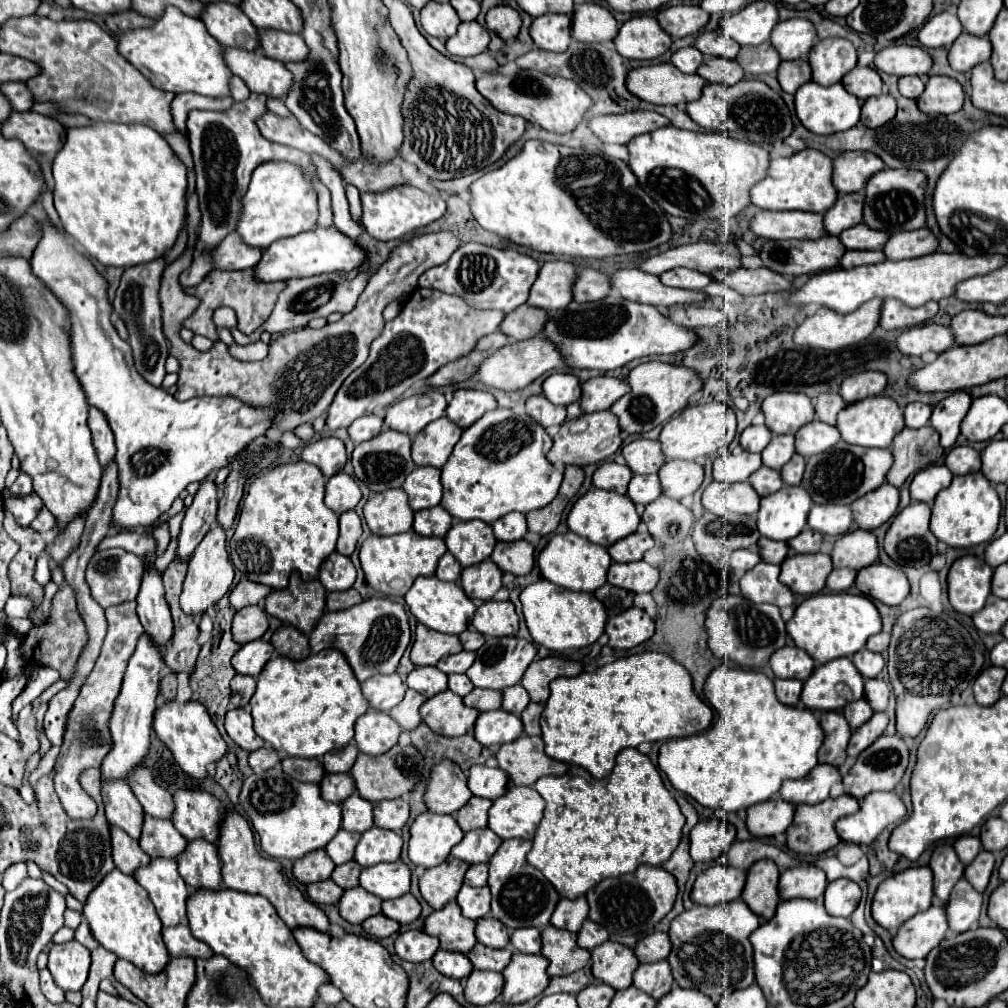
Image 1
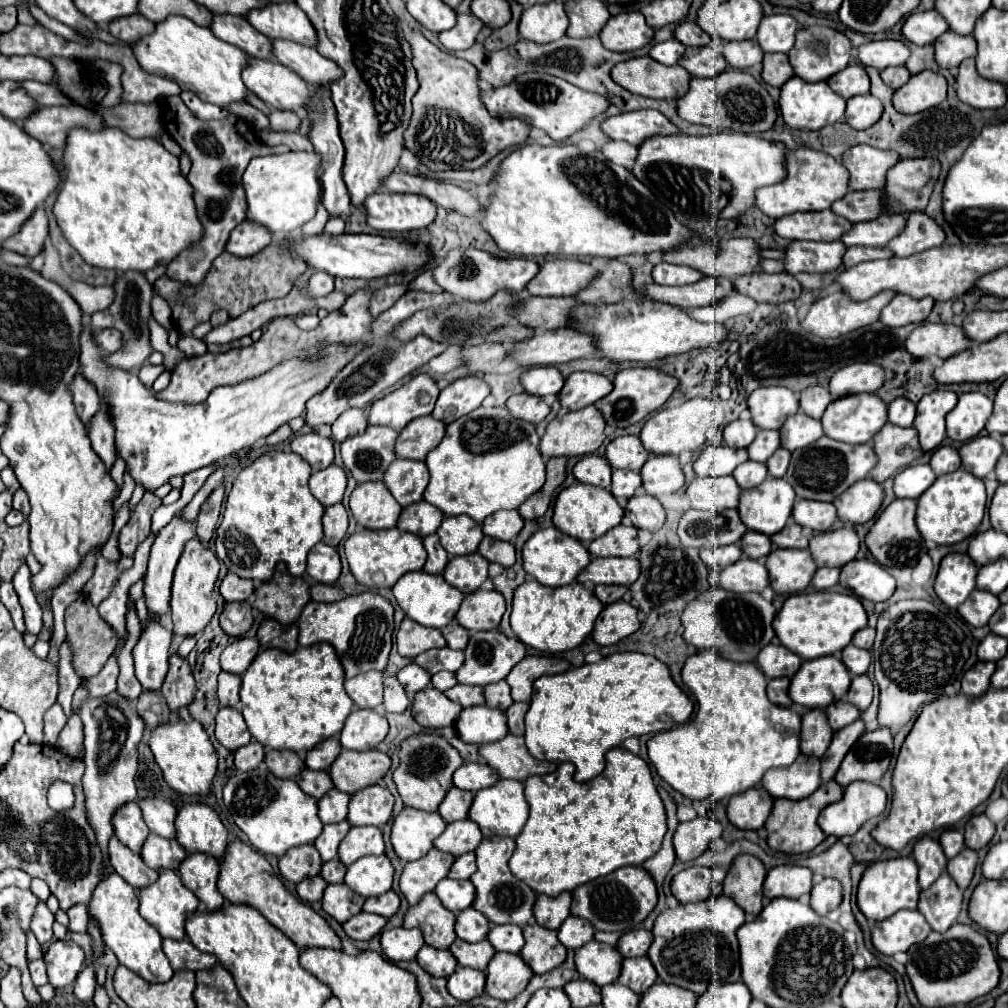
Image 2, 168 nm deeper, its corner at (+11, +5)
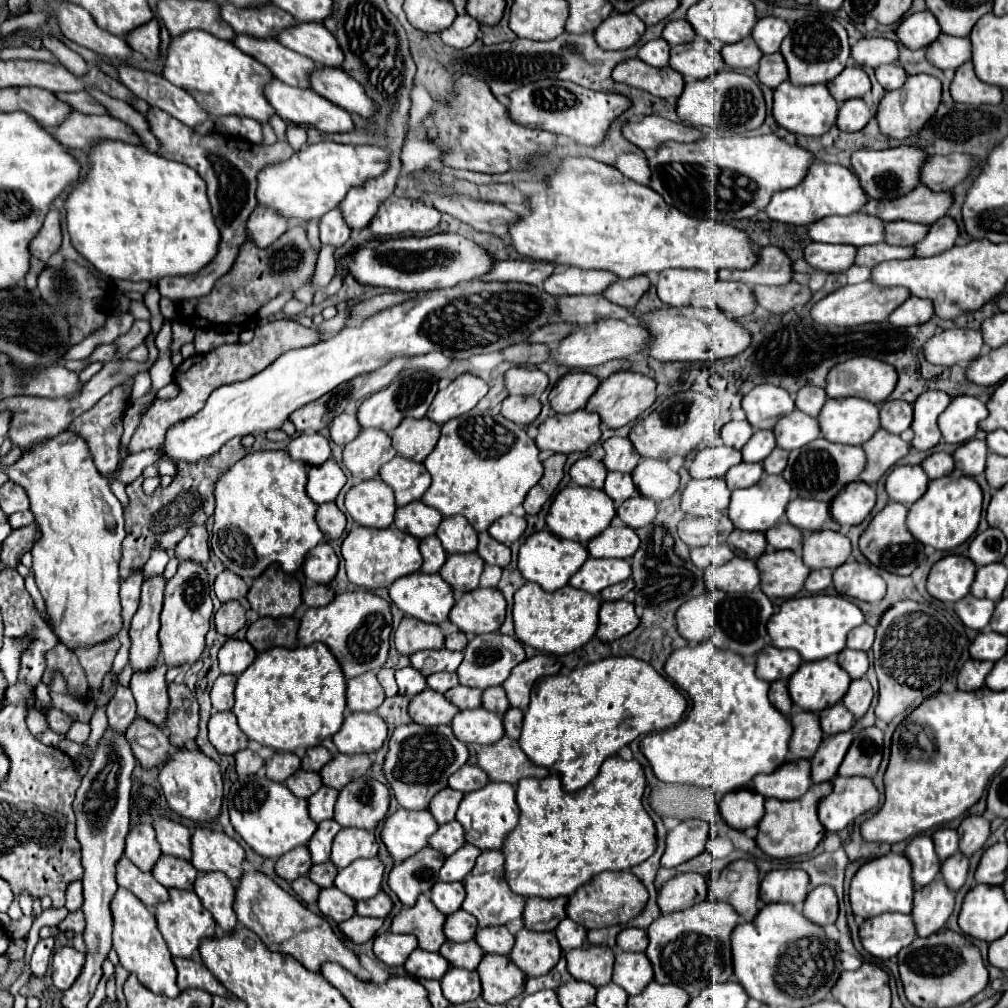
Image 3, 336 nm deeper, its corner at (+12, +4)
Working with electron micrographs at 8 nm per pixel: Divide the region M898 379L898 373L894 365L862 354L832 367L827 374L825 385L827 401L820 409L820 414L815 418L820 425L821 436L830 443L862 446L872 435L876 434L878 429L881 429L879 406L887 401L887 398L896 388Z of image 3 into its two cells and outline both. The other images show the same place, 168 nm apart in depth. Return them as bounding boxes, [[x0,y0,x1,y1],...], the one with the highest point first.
[[825,354,898,406],[815,397,881,446]]

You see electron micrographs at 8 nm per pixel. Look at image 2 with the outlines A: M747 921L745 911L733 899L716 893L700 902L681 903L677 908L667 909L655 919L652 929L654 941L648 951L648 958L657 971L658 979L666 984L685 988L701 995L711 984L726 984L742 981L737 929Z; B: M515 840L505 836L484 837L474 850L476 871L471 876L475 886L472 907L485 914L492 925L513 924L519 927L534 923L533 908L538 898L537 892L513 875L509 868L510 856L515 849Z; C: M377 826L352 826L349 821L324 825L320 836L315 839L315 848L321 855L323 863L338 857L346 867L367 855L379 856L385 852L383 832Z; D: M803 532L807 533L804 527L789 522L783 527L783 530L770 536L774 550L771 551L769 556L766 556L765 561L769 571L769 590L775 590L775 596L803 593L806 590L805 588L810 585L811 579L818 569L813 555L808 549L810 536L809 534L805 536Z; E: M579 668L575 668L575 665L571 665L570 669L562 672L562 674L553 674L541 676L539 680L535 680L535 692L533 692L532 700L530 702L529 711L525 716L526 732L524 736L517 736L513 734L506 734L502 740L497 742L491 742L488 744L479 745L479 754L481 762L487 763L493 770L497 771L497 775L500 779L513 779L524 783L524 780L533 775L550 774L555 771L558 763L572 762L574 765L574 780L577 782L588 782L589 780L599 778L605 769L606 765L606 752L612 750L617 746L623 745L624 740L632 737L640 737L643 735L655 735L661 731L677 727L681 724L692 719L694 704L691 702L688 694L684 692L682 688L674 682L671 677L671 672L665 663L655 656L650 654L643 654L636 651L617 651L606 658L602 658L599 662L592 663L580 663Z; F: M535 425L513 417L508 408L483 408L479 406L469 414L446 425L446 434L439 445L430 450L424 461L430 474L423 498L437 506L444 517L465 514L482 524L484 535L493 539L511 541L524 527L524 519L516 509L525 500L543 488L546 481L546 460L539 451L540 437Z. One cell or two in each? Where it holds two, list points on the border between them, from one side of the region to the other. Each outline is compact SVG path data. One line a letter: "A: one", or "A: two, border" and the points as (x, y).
A: one
B: one
C: two, border (352, 827), (338, 844), (338, 856)
D: two, border (774, 547), (791, 548), (807, 549)
E: two, border (524, 736), (524, 744), (534, 757), (557, 763)
F: two, border (507, 510), (498, 509), (491, 513), (482, 523)

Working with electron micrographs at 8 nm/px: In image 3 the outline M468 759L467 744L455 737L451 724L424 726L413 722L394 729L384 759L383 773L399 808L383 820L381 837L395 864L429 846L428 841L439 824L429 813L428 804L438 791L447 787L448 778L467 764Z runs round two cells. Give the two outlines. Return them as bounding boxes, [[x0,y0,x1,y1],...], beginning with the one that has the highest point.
[[383,723,469,810],[382,806,439,864]]

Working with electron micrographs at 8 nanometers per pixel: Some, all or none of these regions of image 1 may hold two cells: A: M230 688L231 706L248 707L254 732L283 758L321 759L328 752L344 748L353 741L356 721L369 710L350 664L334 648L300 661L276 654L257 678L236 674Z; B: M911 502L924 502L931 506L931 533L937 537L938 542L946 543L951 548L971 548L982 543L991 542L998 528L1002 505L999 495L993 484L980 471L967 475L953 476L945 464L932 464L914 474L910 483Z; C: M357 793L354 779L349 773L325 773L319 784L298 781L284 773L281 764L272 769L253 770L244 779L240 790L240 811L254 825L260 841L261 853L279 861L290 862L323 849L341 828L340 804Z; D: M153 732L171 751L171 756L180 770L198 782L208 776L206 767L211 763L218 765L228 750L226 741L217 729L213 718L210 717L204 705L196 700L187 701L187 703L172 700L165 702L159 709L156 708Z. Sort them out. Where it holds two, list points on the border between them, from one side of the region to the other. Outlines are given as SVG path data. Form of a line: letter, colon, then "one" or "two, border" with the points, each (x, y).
A: two, border (257, 678), (255, 690), (248, 706)
B: two, border (953, 476), (949, 484), (935, 495), (932, 505)
C: two, border (319, 784), (319, 794), (325, 800), (339, 804)
D: one

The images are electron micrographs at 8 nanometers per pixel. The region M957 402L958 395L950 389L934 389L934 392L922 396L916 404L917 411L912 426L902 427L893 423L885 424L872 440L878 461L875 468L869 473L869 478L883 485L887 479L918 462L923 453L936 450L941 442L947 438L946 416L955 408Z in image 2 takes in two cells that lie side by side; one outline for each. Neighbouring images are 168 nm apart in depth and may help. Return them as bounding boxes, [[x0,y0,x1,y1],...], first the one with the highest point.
[[912,389,958,453],[869,423,924,484]]

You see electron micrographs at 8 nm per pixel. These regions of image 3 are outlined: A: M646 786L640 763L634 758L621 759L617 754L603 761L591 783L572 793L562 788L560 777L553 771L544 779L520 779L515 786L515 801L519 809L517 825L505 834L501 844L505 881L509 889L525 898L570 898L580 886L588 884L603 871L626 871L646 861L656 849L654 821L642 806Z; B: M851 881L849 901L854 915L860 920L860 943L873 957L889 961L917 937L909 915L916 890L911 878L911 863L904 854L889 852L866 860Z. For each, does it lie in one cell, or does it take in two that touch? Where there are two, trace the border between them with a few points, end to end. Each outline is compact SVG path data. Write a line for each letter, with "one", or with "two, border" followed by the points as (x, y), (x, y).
A: one
B: two, border (908, 914), (896, 911), (880, 912), (876, 916), (870, 916), (860, 921)

